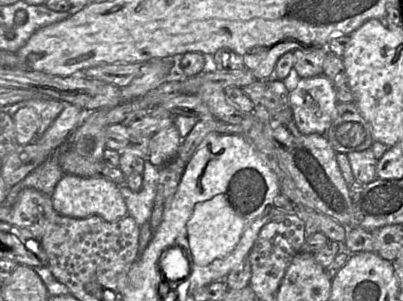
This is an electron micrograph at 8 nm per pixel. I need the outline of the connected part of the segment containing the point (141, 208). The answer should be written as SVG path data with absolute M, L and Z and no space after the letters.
M149 159L145 160L142 177L142 187L137 192L130 190L125 184L120 186L128 215L133 217L140 227L150 222L159 178L159 168L153 166Z

